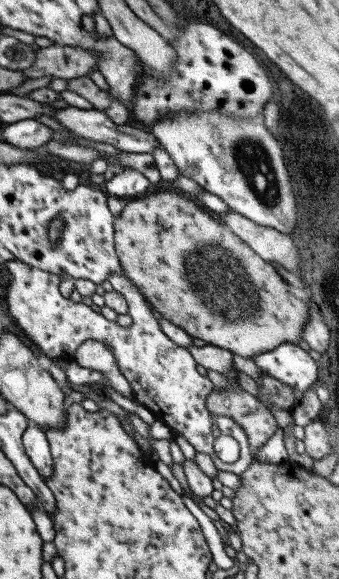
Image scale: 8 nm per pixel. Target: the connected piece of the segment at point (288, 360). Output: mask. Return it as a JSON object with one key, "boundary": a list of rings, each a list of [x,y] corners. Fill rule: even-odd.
{"boundary":[[[282,344],[270,352],[262,352],[254,358],[262,376],[272,376],[286,384],[296,400],[304,398],[318,380],[318,368],[314,360],[296,344]]]}

